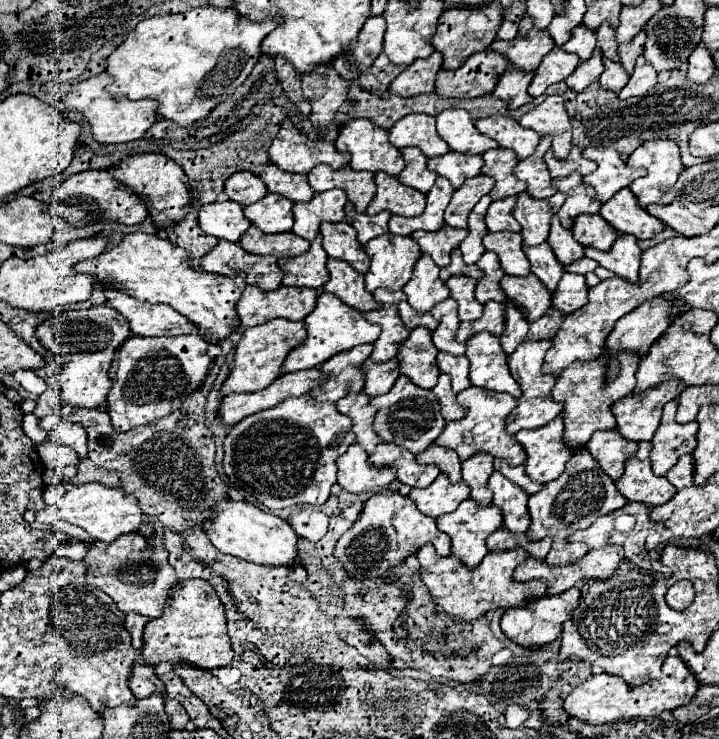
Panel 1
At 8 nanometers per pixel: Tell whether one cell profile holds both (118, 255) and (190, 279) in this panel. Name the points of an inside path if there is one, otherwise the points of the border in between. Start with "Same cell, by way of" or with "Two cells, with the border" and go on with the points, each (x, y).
Same cell, by way of (140, 273), (189, 278)

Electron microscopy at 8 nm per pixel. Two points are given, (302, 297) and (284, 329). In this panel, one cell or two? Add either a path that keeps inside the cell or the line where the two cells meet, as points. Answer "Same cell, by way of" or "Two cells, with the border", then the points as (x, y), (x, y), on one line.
Two cells, with the border (244, 331), (259, 324), (265, 324), (265, 322), (275, 318), (303, 321)

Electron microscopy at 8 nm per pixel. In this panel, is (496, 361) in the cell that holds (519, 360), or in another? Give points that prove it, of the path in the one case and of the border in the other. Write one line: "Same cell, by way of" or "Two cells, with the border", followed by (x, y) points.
Two cells, with the border (508, 357), (509, 370), (511, 371), (513, 378), (517, 381), (517, 384), (519, 384), (522, 390), (521, 397), (518, 397), (517, 399)

